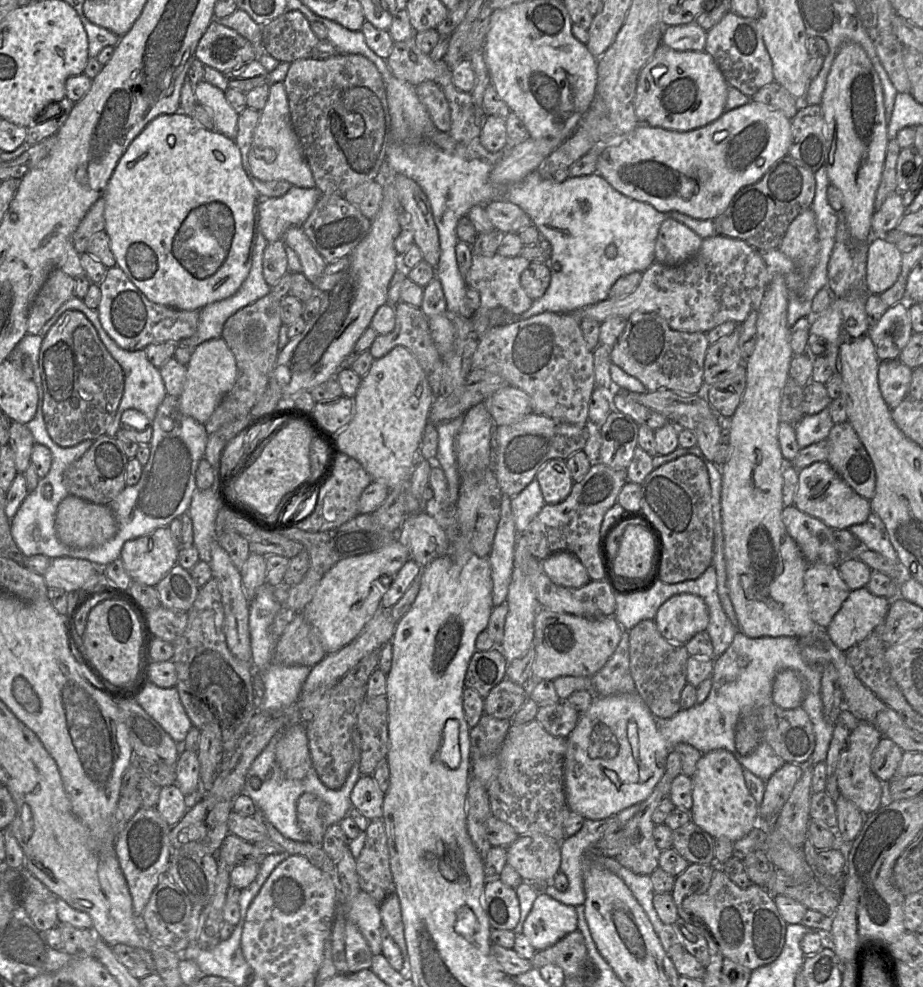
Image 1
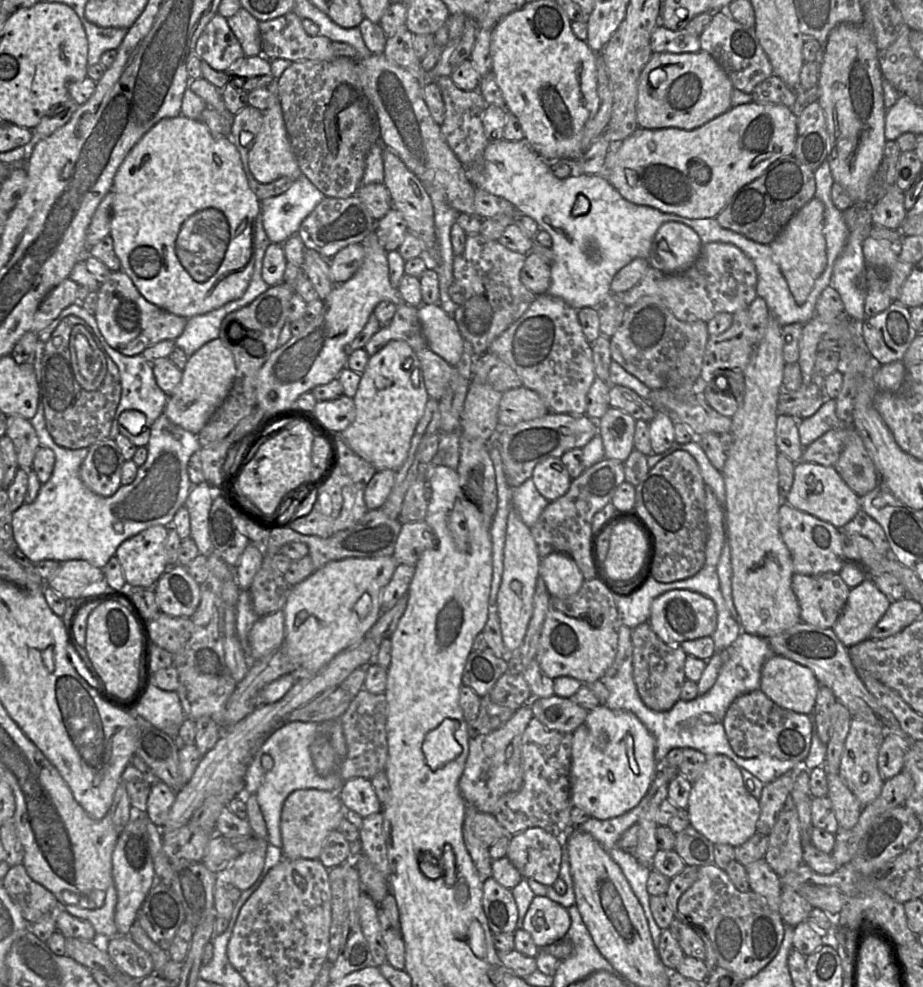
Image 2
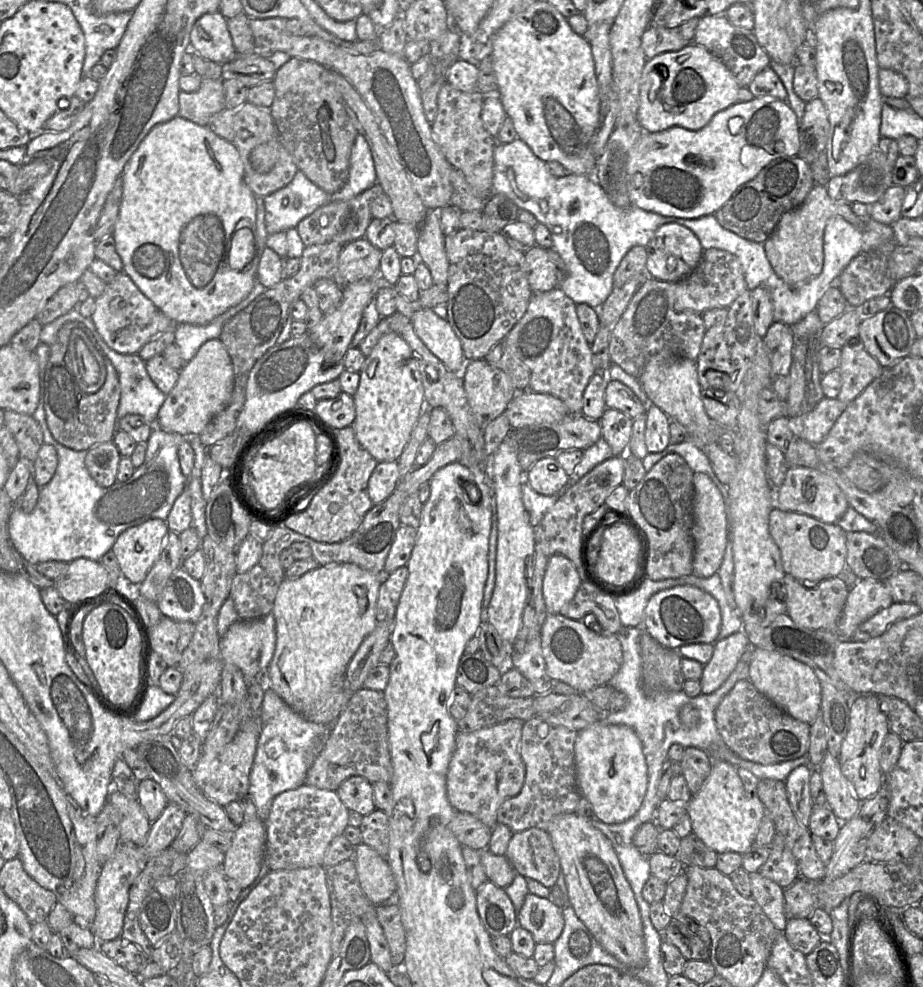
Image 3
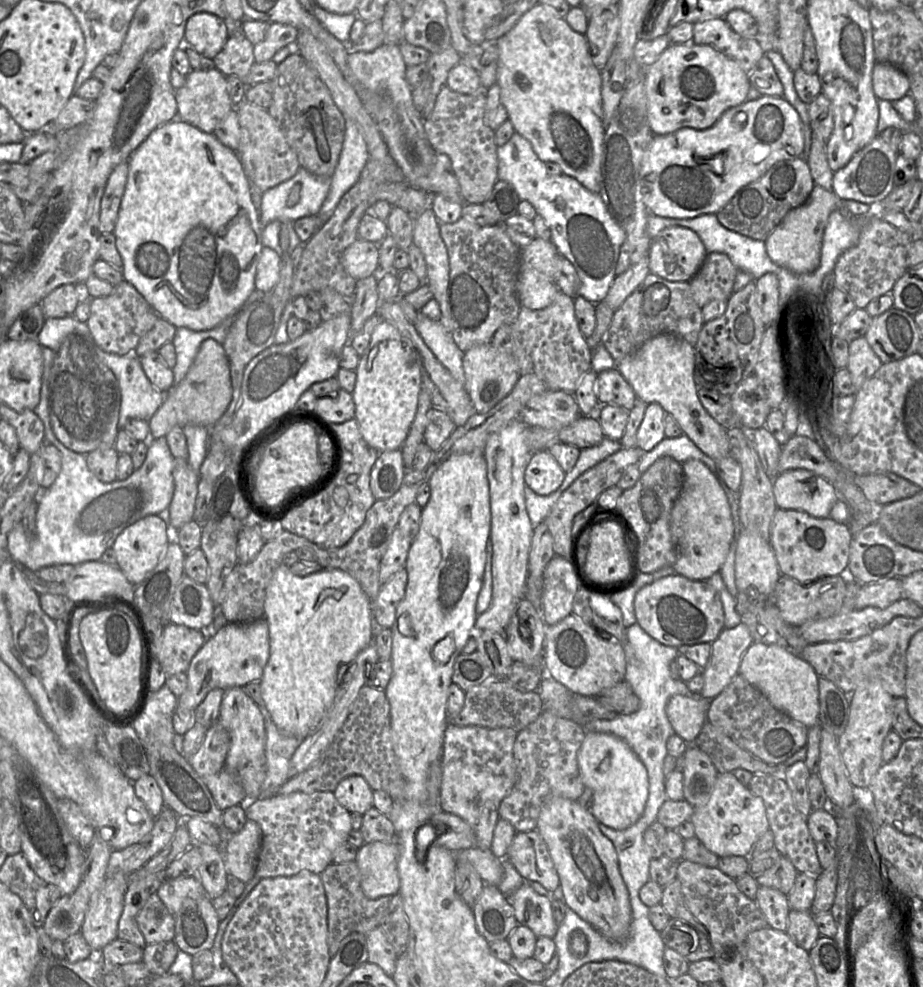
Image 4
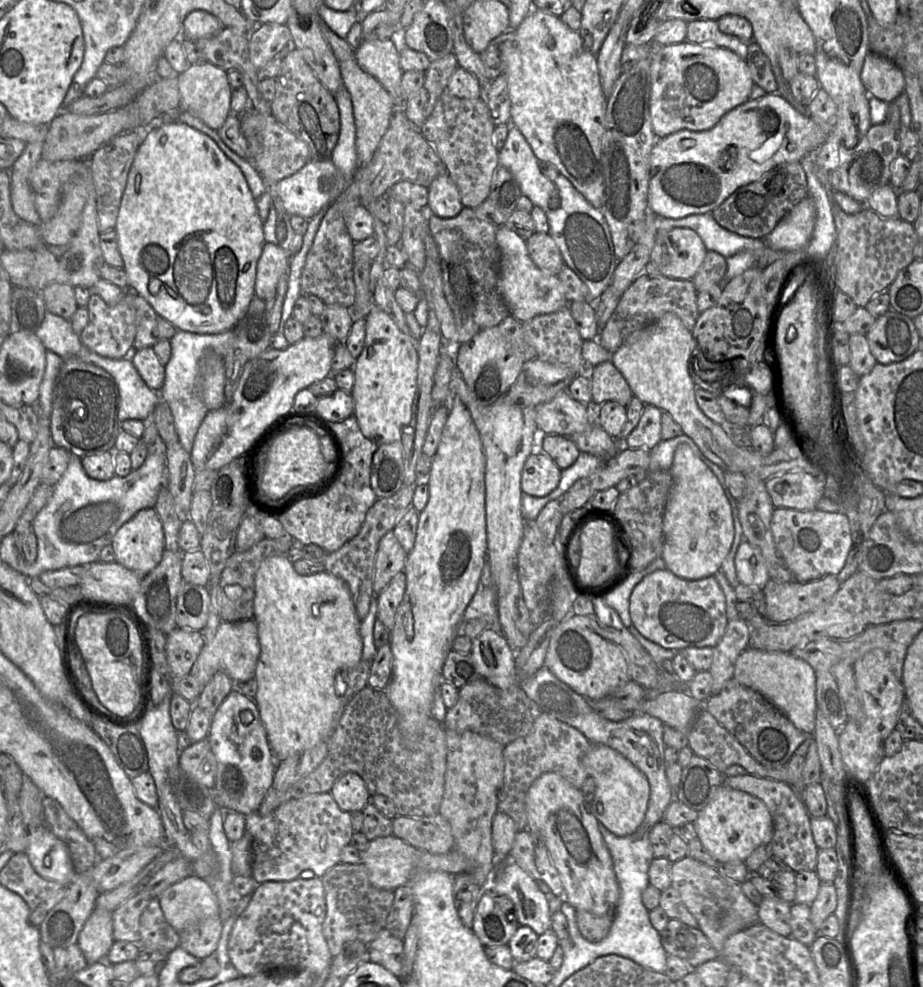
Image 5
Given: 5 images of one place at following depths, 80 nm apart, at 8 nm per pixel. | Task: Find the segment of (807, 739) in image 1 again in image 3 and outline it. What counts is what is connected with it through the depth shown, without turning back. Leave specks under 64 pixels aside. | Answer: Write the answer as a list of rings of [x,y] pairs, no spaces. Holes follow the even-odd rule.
[[[740,680],[715,710],[715,723],[723,742],[740,758],[772,765],[808,753],[810,724],[794,719],[763,696],[749,680]]]

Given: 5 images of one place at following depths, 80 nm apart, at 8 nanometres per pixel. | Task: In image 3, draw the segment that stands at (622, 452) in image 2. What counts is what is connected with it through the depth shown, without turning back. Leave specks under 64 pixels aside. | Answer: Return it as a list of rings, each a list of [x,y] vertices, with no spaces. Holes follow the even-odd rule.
[[[606,408],[599,419],[601,437],[612,449],[613,456],[625,455],[632,432],[633,419],[623,412]]]

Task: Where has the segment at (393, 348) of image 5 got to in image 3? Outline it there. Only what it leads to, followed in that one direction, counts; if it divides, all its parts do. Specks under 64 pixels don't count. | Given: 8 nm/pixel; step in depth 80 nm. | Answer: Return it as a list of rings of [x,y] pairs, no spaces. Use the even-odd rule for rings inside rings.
[[[395,332],[384,334],[366,357],[360,370],[360,382],[353,396],[356,418],[351,425],[359,444],[379,462],[397,461],[412,430],[425,409],[424,388],[417,362],[408,343]]]

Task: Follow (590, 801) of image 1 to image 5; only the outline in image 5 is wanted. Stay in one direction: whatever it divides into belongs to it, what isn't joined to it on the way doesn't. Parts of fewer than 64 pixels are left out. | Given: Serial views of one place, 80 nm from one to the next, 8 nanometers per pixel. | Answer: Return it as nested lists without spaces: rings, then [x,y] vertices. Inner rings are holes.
[[[593,745],[582,758],[582,766],[596,783],[596,792],[590,812],[599,823],[618,837],[633,834],[642,824],[650,799],[650,786],[646,776],[618,751]]]

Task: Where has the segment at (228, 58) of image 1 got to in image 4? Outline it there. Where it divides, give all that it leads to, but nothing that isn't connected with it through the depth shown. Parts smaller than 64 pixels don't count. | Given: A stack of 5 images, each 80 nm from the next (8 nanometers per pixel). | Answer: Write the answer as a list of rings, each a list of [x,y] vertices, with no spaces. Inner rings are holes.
[[[199,12],[192,15],[186,23],[184,45],[213,59],[223,49],[230,35],[229,20],[208,12]]]

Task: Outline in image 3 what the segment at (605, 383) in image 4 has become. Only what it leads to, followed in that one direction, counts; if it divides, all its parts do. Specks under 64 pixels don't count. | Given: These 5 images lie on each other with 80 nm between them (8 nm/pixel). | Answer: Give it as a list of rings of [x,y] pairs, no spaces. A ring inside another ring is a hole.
[[[608,380],[604,401],[607,408],[619,410],[631,419],[646,414],[648,409],[629,387],[617,380]]]

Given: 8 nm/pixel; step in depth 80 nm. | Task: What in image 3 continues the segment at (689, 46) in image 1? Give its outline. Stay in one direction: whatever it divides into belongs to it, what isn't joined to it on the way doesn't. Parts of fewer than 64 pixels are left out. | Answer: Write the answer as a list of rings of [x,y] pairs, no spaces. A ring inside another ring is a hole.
[[[650,25],[642,36],[642,48],[647,60],[665,52],[679,51],[689,43],[678,29],[666,26]]]

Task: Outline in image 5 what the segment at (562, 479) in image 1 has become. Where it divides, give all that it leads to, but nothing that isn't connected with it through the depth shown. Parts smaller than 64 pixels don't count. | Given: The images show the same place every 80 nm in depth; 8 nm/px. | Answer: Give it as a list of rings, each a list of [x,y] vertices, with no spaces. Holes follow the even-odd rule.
[[[539,437],[536,449],[532,450],[522,469],[522,492],[535,497],[549,495],[559,485],[561,471],[552,458],[543,453]]]

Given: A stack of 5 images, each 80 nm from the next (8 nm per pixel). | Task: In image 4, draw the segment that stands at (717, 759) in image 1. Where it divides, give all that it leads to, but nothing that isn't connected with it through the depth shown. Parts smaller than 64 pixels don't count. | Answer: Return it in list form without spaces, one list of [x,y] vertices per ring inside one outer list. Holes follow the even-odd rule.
[[[731,772],[717,776],[708,801],[697,808],[691,817],[695,836],[719,858],[727,856],[748,857],[755,843],[770,829],[761,798],[755,796]]]

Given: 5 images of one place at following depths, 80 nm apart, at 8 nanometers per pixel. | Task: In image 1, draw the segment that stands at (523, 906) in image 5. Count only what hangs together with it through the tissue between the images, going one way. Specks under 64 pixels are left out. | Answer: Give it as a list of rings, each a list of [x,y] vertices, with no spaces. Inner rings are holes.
[[[539,893],[523,924],[523,934],[536,950],[544,950],[577,930],[575,907]]]

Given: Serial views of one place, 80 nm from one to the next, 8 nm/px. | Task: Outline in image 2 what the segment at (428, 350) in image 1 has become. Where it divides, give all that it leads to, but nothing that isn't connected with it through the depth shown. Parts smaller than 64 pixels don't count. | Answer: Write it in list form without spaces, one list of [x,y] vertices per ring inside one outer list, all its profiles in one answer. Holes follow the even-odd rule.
[[[409,304],[396,305],[392,320],[370,338],[364,349],[371,357],[392,340],[406,342],[414,352],[428,347],[418,318],[418,309]]]

